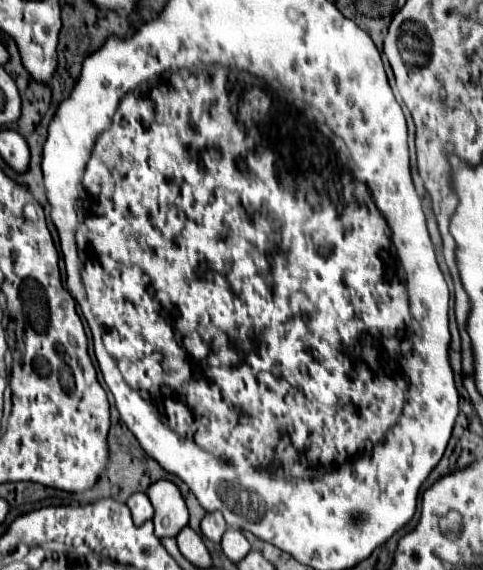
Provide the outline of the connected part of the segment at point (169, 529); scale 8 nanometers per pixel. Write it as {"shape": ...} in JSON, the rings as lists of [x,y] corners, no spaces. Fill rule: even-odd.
{"shape":[[[161,479],[159,483],[153,483],[145,493],[155,509],[155,517],[153,517],[155,535],[175,537],[189,521],[187,505],[177,485],[167,479]]]}

